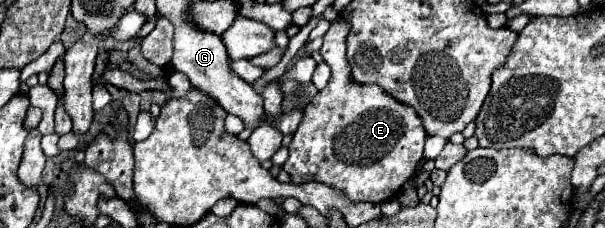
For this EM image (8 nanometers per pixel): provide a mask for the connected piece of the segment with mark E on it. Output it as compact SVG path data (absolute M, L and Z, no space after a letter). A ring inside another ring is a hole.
M336 18L328 34L324 36L320 54L324 62L330 66L332 76L328 86L308 102L304 118L288 146L290 156L282 168L292 176L294 184L316 180L348 192L348 198L352 198L354 202L366 200L380 204L388 198L394 198L396 192L402 188L402 184L414 174L414 168L422 158L424 140L428 134L422 126L422 118L416 114L416 110L412 110L412 106L406 106L396 98L390 98L390 94L384 92L380 86L354 82L352 68L346 60L346 34L348 34L348 24L342 22L342 18Z

